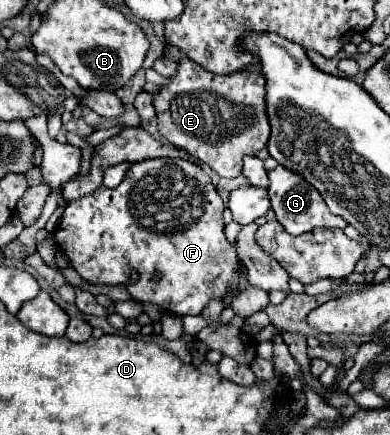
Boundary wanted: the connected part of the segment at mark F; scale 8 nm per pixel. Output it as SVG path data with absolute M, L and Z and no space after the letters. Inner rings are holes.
M155 158L155 160L145 160L145 162L135 162L129 166L129 170L125 172L125 178L123 182L109 190L105 186L99 186L93 194L87 194L79 200L73 200L69 202L63 218L59 220L59 226L55 228L55 244L57 248L69 258L69 262L73 264L73 268L81 274L81 278L85 278L87 282L91 284L125 284L125 288L129 290L129 294L133 296L133 300L137 302L153 302L153 304L159 304L163 310L167 310L169 314L177 314L177 316L197 316L201 314L201 310L209 304L209 300L213 298L225 298L227 290L231 286L237 286L239 284L239 276L245 272L245 268L241 266L241 260L237 258L237 252L235 252L235 246L231 246L225 238L225 226L221 222L221 216L223 216L223 202L215 190L215 186L211 184L211 178L207 176L207 172L195 164L195 162L189 162L189 160L181 160L181 158L175 158L175 160L163 160L163 158ZM159 270L163 276L159 282L153 282L153 272ZM131 272L137 272L139 274L139 280L137 282L131 282Z

